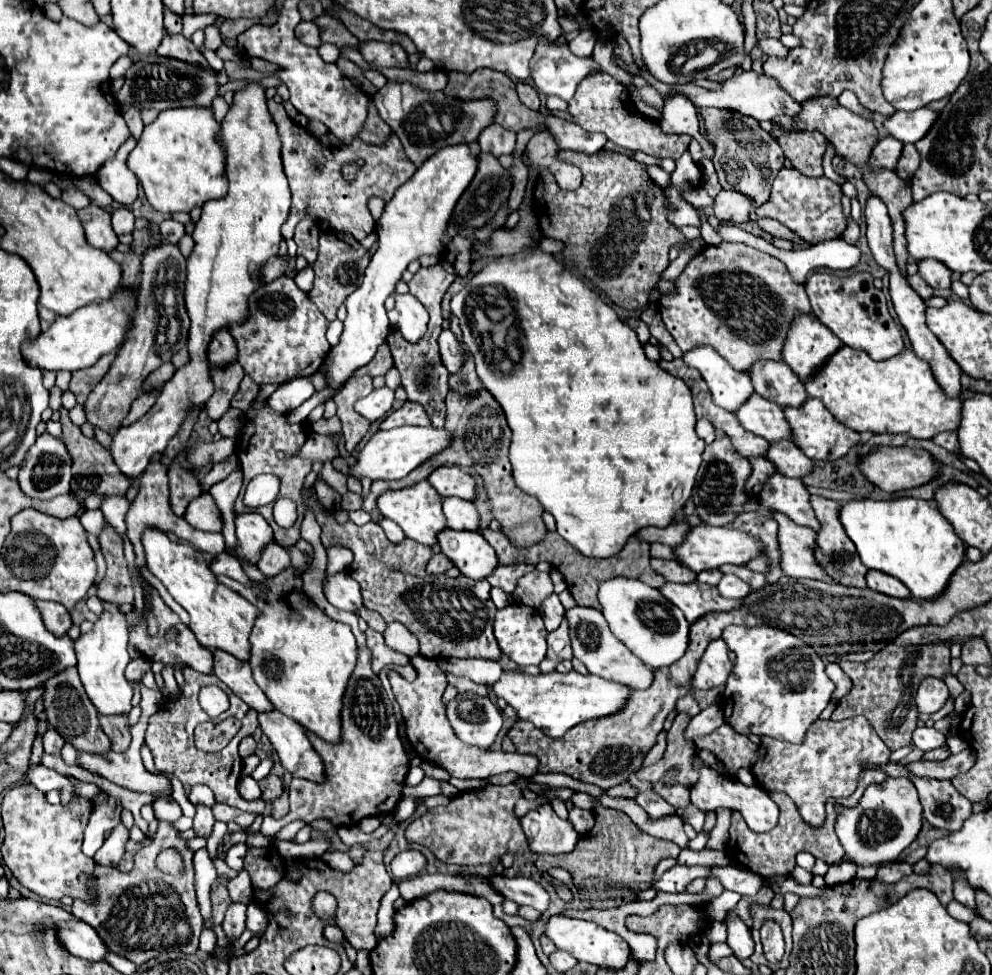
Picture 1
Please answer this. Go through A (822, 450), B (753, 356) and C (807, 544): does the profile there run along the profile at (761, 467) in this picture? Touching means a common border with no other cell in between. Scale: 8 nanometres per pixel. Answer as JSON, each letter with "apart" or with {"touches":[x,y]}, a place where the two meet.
{"A":"apart","B":"apart","C":"apart"}

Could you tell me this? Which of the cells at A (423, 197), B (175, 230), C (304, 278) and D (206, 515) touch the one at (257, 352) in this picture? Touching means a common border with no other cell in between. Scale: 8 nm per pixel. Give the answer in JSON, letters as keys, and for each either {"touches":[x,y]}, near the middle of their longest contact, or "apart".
{"A":{"touches":[327,355]},"B":"apart","C":{"touches":[299,286]},"D":"apart"}

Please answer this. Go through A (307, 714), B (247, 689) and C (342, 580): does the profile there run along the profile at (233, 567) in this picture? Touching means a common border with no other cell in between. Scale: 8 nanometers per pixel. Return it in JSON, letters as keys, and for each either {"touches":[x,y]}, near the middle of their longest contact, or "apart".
{"A":{"touches":[235,580]},"B":"apart","C":"apart"}

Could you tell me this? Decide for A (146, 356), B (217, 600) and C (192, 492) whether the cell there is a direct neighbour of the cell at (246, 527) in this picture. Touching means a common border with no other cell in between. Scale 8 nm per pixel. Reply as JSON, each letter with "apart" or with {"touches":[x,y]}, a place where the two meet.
{"A":"apart","B":"apart","C":"apart"}

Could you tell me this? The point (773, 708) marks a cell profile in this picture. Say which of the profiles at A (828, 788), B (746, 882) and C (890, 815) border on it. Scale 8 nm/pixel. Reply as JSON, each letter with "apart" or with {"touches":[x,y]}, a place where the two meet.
{"A":{"touches":[789,741]},"B":"apart","C":"apart"}

